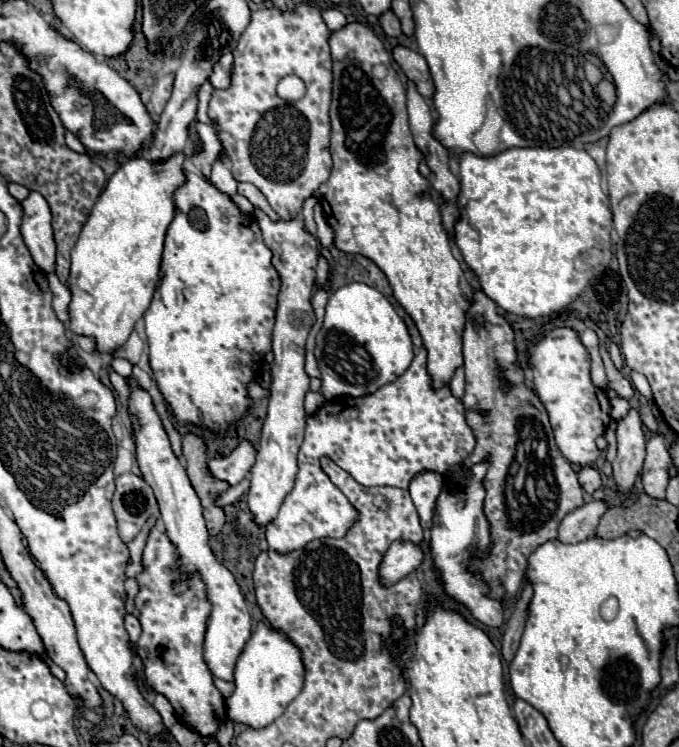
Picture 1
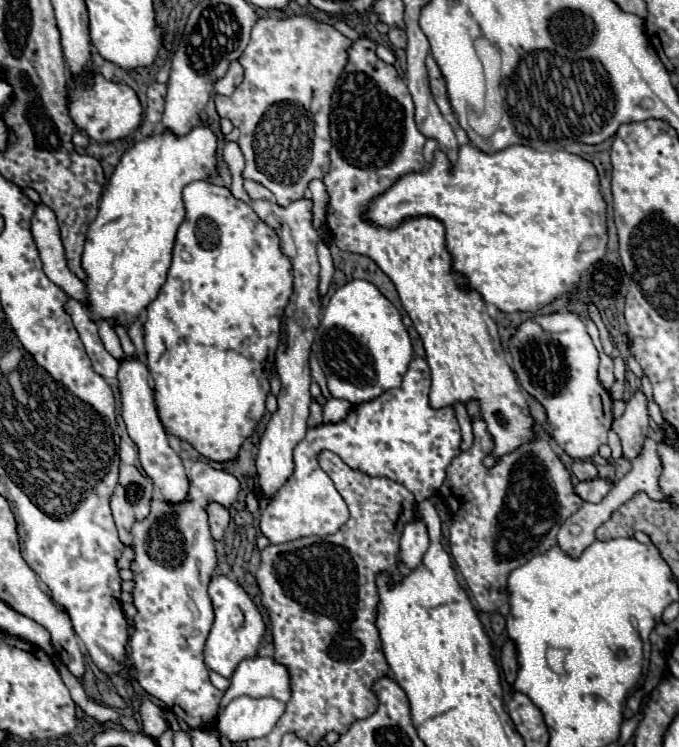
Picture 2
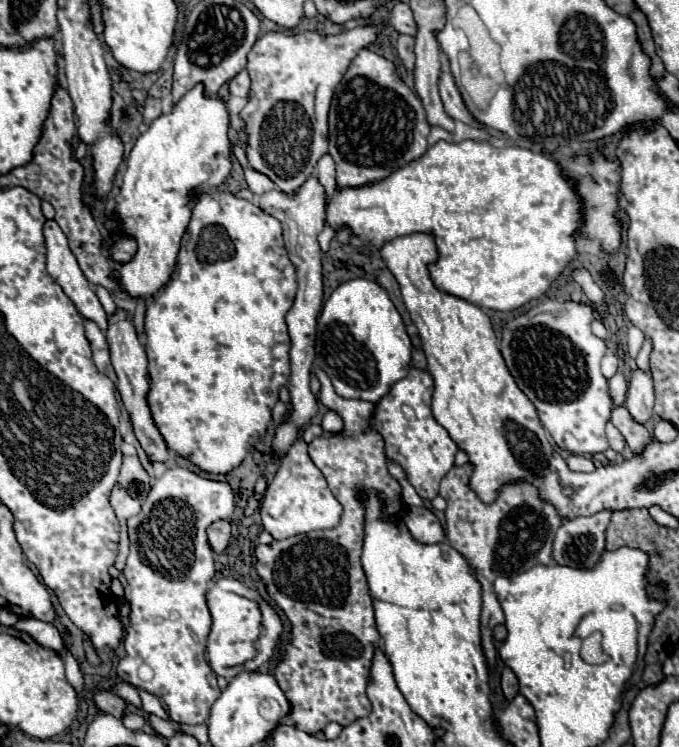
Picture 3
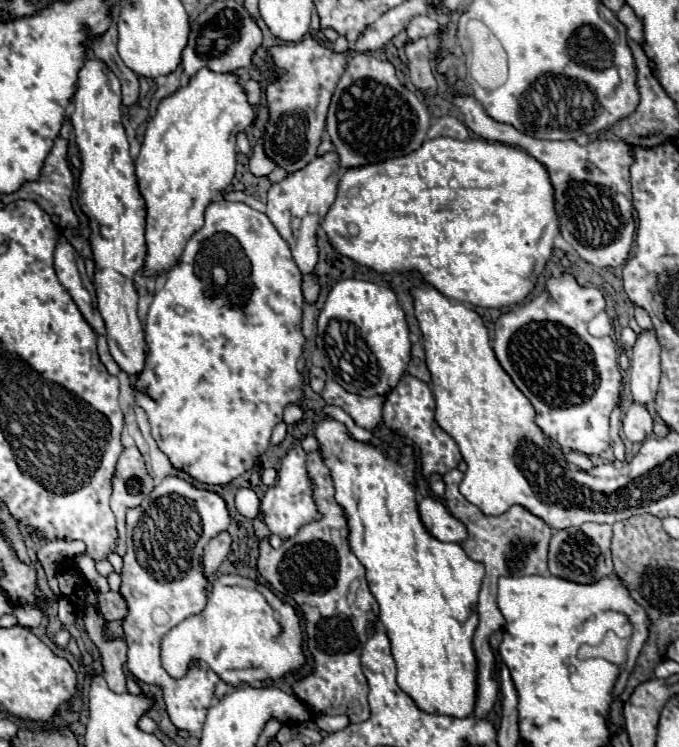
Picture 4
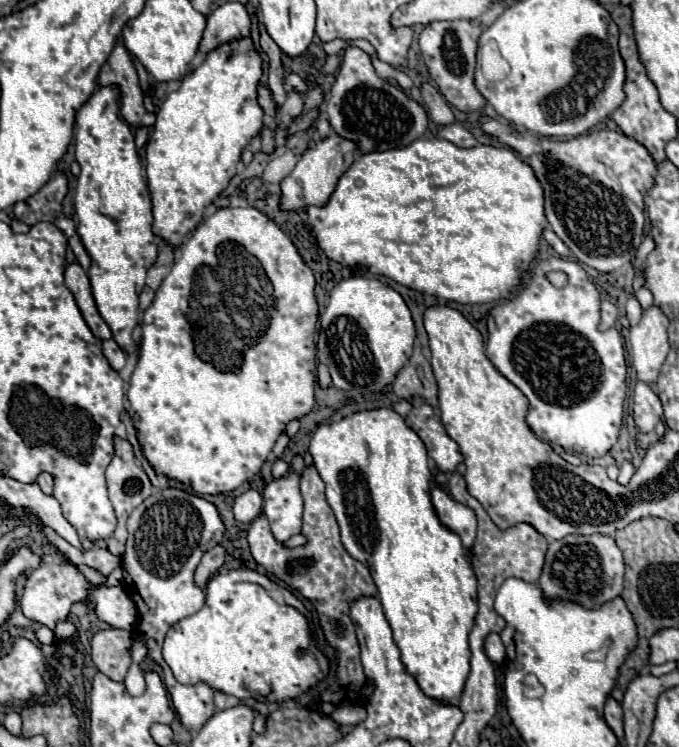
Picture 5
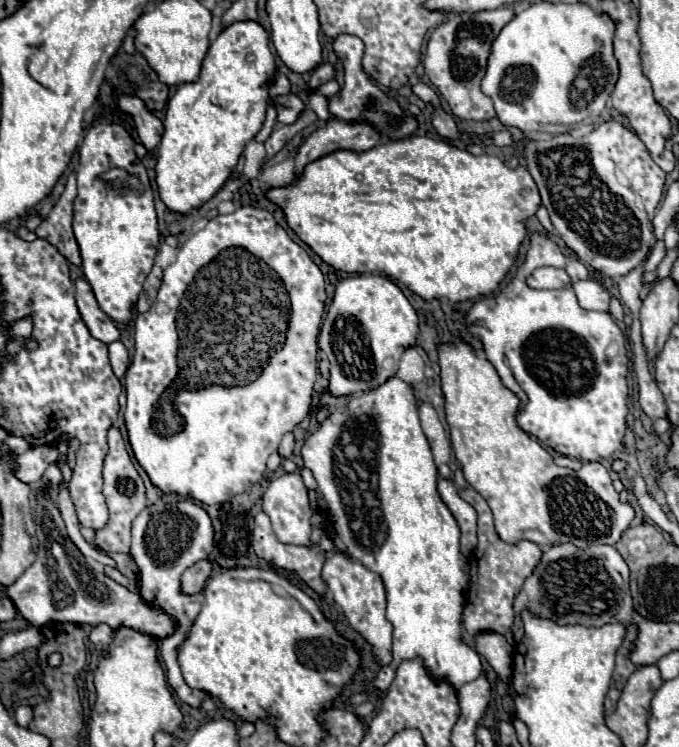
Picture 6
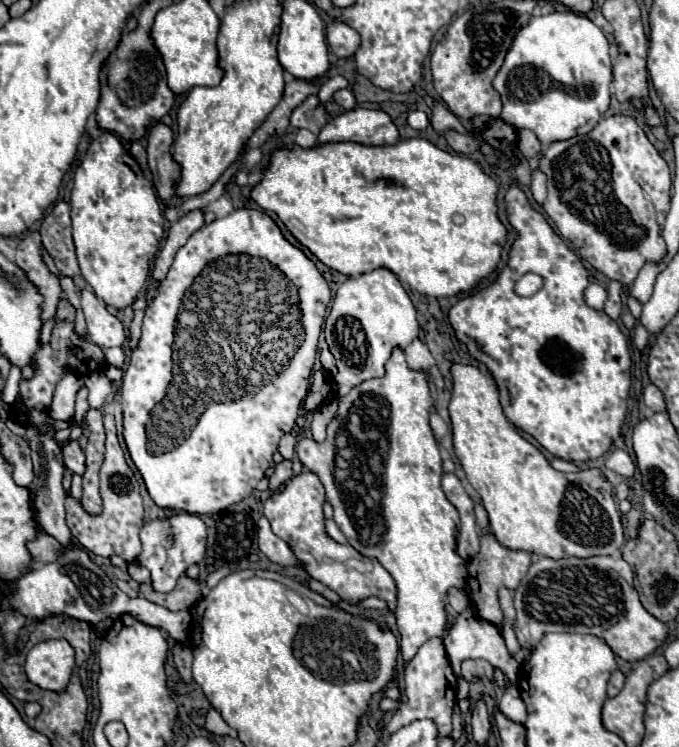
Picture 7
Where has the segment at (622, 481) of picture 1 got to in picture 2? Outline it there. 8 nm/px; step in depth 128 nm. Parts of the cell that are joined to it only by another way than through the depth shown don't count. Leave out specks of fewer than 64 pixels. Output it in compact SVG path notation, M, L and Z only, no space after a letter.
M634 392L632 398L626 402L626 410L620 418L614 420L612 430L618 434L620 442L622 442L622 456L626 460L634 460L642 446L644 446L644 438L648 432L648 404L646 404L646 396L642 392Z

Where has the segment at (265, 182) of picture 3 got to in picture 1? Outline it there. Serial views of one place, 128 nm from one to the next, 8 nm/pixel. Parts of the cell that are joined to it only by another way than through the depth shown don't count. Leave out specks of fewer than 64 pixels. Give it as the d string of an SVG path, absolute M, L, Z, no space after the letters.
M238 184L238 194L242 194L242 196L246 196L250 202L252 202L252 206L254 208L260 208L270 220L274 220L274 222L278 222L278 216L276 216L276 212L270 208L270 204L268 204L268 200L264 200L264 194L254 186L254 184Z

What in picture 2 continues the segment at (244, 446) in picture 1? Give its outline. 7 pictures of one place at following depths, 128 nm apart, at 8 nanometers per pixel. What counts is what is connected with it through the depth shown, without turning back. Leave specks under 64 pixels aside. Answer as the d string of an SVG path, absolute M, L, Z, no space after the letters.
M196 462L196 464L192 466L192 470L190 470L190 482L192 482L192 484L190 484L190 494L188 494L188 504L180 504L180 508L168 508L168 504L164 504L164 500L154 500L148 518L144 518L144 520L140 520L140 522L136 522L136 524L132 526L132 534L134 534L134 554L136 554L136 558L134 558L134 562L132 562L132 572L136 574L136 578L134 578L134 584L136 584L136 586L134 586L134 590L132 590L132 596L134 596L134 606L138 608L138 614L136 614L136 618L134 618L134 634L132 634L132 638L130 638L130 652L132 652L132 664L134 664L132 676L140 682L140 686L142 686L150 696L158 698L170 712L174 712L174 714L176 714L180 720L184 720L190 728L202 728L202 730L206 730L206 728L212 728L212 726L214 726L216 716L218 716L218 708L220 708L220 700L222 700L222 696L224 696L218 688L212 686L212 682L210 682L210 678L208 678L208 668L206 668L204 656L202 656L204 642L206 642L208 632L210 632L212 622L214 622L212 600L210 600L210 596L208 596L208 582L210 582L212 572L214 572L214 568L216 568L216 550L214 550L214 540L212 540L210 530L208 530L206 504L208 504L208 502L218 502L218 504L230 508L230 504L236 500L236 496L238 496L238 492L240 492L240 482L238 482L236 476L232 476L230 472L226 472L226 470L216 470L216 468L212 468L210 464L206 464L206 462Z

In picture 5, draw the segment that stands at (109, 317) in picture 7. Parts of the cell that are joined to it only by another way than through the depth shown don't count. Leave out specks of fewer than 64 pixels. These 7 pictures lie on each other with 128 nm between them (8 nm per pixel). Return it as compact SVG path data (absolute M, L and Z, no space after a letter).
M68 264L64 268L64 282L70 288L70 292L76 298L76 304L86 320L86 324L90 326L92 334L100 340L106 340L112 336L108 324L102 320L102 316L96 310L96 302L92 298L92 288L90 288L90 280L88 274L82 270L80 264Z

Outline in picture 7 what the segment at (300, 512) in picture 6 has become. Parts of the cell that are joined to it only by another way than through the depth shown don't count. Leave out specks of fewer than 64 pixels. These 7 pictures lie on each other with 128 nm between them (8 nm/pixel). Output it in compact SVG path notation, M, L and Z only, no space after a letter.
M302 470L302 474L292 476L278 492L272 492L270 498L264 502L264 516L268 518L272 532L280 536L296 554L296 558L304 564L304 570L330 590L334 590L344 602L356 604L364 598L376 596L388 604L388 610L396 606L396 586L392 576L376 560L368 560L360 556L350 544L338 544L324 532L324 486L320 484L318 476Z

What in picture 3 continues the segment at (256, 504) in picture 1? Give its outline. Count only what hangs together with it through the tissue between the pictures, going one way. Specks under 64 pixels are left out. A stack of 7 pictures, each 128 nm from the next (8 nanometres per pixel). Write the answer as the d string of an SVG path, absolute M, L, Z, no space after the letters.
M312 176L302 184L300 192L296 192L296 196L292 200L288 200L288 196L284 196L284 192L280 192L280 190L266 192L264 196L260 196L260 208L266 214L270 214L282 222L286 250L288 250L292 264L298 270L298 294L296 294L296 300L294 300L290 312L286 314L286 324L288 324L288 332L290 332L290 340L292 340L290 380L288 380L290 412L282 420L282 424L276 426L274 438L272 438L272 456L282 458L288 452L288 448L294 444L294 440L298 438L300 428L304 424L308 424L312 420L312 416L318 412L316 396L310 392L310 368L314 362L316 320L318 320L318 314L322 308L322 298L324 298L324 292L322 292L322 252L320 252L316 238L324 228L326 194L324 194L324 188L320 186L320 182Z

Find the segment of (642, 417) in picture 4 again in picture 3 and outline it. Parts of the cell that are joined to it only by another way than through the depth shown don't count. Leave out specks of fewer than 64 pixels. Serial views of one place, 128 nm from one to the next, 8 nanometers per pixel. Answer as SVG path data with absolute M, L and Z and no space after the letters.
M616 406L612 408L612 424L622 432L622 436L626 438L628 448L632 450L632 454L642 454L642 450L648 446L648 442L652 440L648 430L642 424L636 424L632 420L632 416L628 416L628 410L624 406Z

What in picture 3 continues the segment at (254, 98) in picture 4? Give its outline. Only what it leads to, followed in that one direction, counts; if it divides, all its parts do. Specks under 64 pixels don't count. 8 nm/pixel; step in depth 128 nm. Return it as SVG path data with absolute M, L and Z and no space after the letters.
M240 70L240 72L230 80L228 88L230 88L230 94L232 94L232 96L242 96L242 98L246 98L246 96L248 96L248 88L250 88L250 76L248 76L248 72L246 72L246 70Z

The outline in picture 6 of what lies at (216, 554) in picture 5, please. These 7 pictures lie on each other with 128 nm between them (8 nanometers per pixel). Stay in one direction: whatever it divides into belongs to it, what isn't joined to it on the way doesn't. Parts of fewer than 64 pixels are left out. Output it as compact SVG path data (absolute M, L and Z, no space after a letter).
M200 560L194 566L190 566L182 574L182 592L188 592L188 594L202 592L210 572L212 572L212 562L210 560Z

